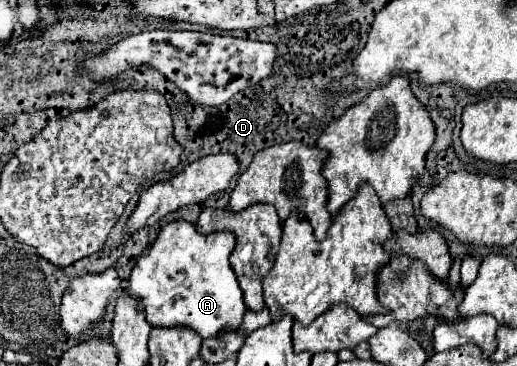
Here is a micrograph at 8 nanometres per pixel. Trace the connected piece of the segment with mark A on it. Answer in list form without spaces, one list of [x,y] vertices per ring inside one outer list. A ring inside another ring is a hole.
[[[185,219],[167,223],[155,243],[135,259],[127,291],[141,301],[139,309],[145,311],[147,321],[155,327],[191,327],[203,339],[215,337],[223,329],[237,329],[245,303],[239,281],[229,265],[233,249],[235,237],[227,229],[203,235],[195,223]]]

